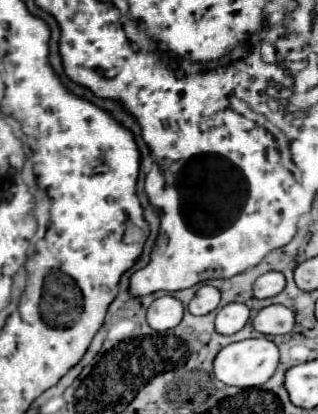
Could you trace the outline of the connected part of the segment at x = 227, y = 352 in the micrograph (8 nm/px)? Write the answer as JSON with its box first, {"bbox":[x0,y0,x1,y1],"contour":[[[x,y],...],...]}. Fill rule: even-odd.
{"bbox":[215,337,279,385],"contour":[[[265,337],[231,343],[215,357],[215,377],[225,385],[263,385],[279,365],[277,345]]]}

